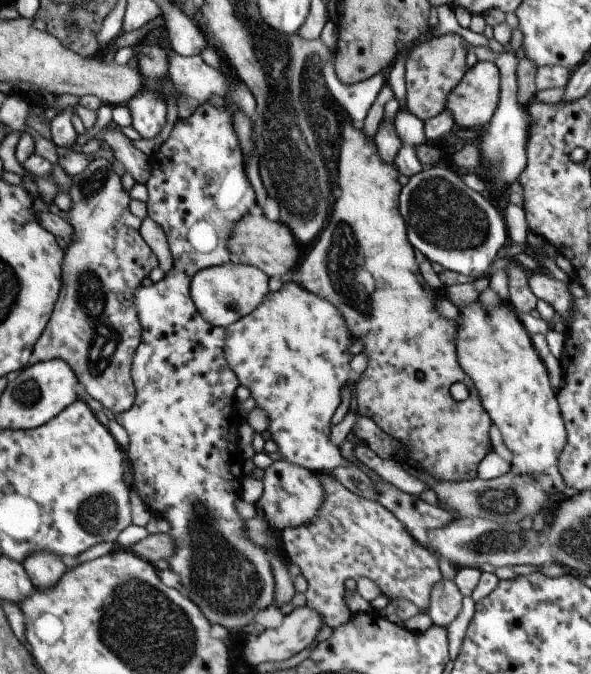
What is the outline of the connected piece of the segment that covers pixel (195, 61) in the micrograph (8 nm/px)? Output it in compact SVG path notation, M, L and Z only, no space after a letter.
M170 50L168 59L170 61L168 62L167 76L168 80L174 85L174 90L176 91L177 119L183 120L191 116L191 113L202 102L206 102L209 96L219 96L219 98L229 98L229 100L237 102L239 108L243 108L243 112L247 112L247 116L251 117L253 120L253 112L255 112L254 97L251 96L251 92L249 92L237 78L231 80L229 76L225 76L224 71L207 66L199 55L194 57L182 57Z

